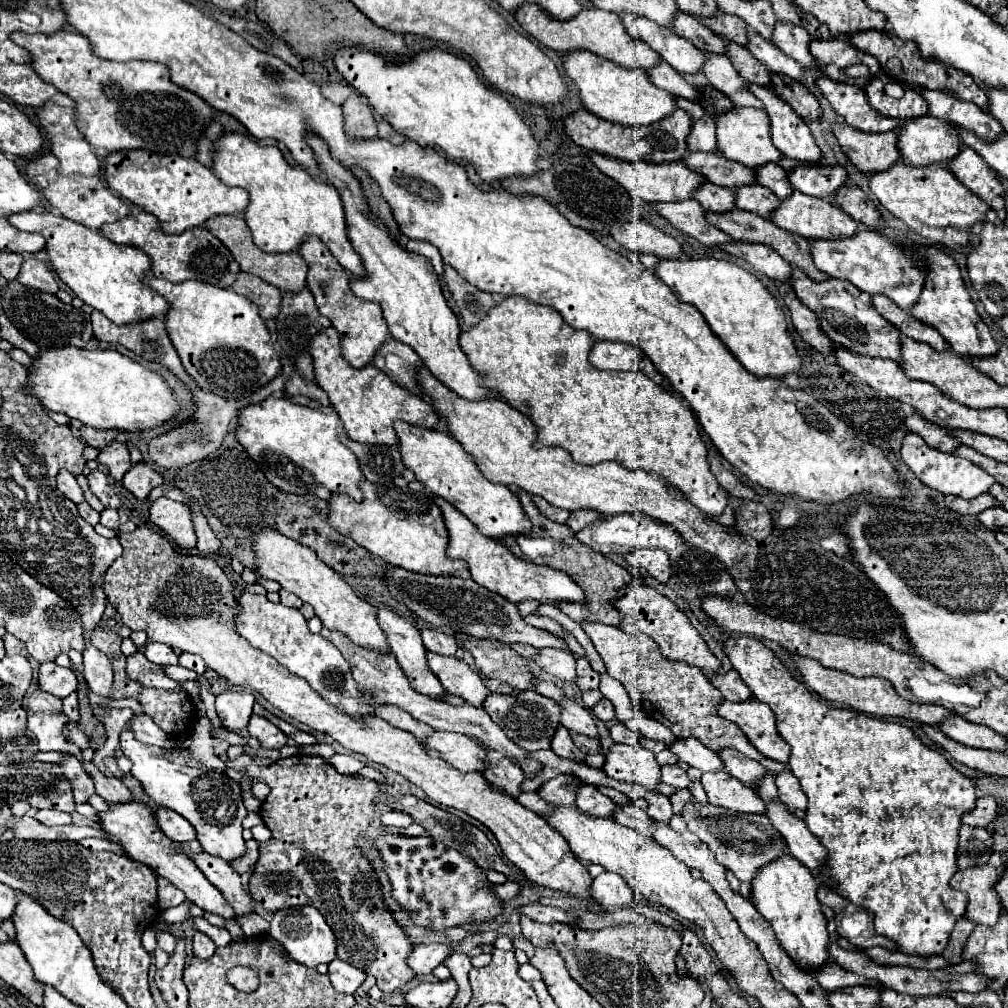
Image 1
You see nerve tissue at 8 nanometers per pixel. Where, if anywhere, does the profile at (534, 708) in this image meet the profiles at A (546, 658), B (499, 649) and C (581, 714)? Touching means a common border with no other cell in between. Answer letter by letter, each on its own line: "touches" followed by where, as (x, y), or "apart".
A: apart
B: touches (524, 691)
C: touches (559, 712)

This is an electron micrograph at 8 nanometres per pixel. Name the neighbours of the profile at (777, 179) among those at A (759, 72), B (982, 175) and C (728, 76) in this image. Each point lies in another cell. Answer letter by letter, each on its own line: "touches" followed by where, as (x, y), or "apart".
A: apart
B: apart
C: apart

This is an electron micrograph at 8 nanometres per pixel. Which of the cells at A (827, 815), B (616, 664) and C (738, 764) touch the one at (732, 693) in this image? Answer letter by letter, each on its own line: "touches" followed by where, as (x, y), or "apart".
A: touches (743, 682)
B: touches (715, 687)
C: apart

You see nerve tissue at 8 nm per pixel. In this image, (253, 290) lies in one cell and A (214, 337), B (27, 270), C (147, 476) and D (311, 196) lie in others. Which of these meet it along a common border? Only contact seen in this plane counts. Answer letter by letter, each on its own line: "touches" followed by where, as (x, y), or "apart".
A: touches (250, 300)
B: apart
C: apart
D: apart

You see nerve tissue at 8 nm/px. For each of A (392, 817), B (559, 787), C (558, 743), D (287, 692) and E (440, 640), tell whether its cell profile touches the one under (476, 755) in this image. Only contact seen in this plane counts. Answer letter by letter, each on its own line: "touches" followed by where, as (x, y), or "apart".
A: apart
B: apart
C: apart
D: touches (457, 768)
E: apart

